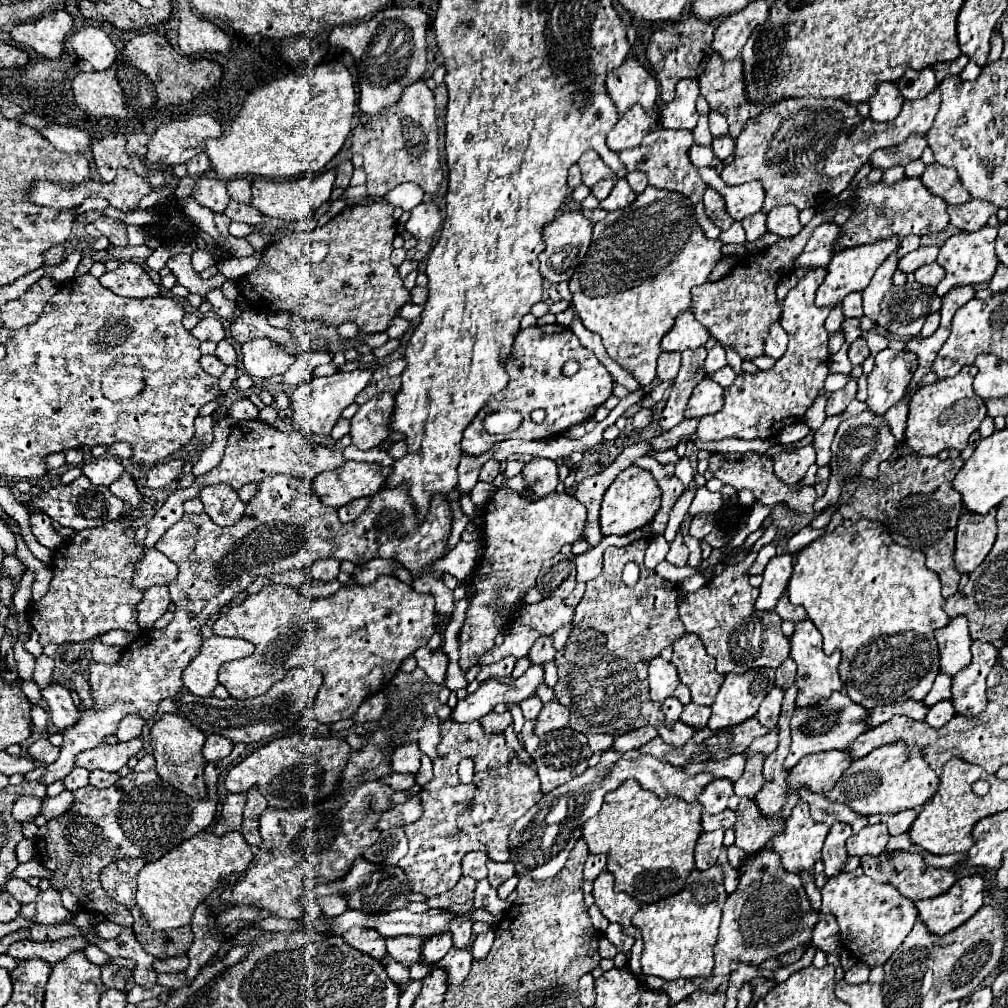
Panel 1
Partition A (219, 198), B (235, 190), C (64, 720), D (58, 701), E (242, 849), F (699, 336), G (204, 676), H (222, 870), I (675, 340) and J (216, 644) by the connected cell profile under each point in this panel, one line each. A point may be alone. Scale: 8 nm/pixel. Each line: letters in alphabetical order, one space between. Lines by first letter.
A
B
C D
E H
F I
G J

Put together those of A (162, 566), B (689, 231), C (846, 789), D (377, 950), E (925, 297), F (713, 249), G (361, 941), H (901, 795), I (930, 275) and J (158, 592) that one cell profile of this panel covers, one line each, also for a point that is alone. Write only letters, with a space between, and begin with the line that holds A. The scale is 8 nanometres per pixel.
A
B F
C H
D G
E
I
J

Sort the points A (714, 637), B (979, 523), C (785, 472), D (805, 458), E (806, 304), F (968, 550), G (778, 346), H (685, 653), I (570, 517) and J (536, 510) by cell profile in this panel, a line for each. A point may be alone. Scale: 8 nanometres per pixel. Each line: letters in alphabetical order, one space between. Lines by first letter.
A
B F
C D
E
G
H
I J

